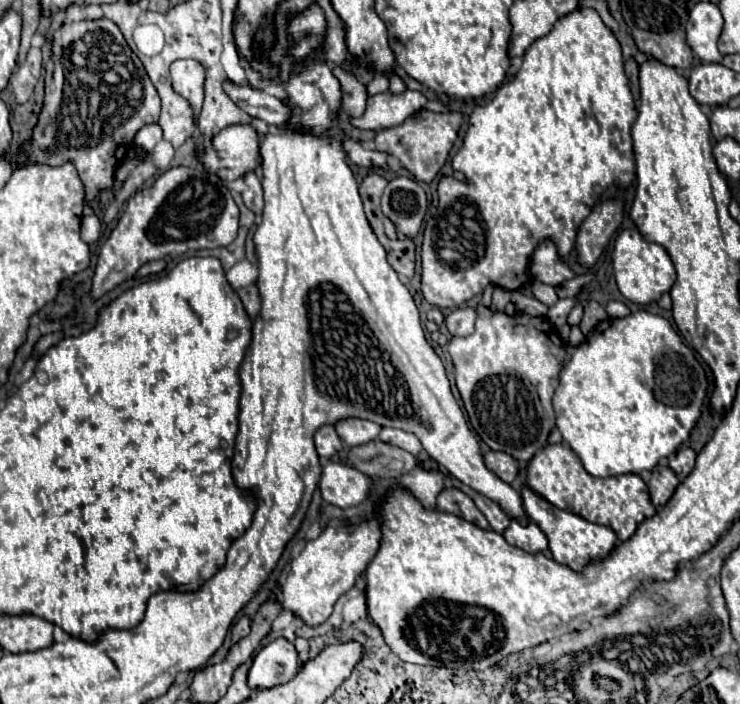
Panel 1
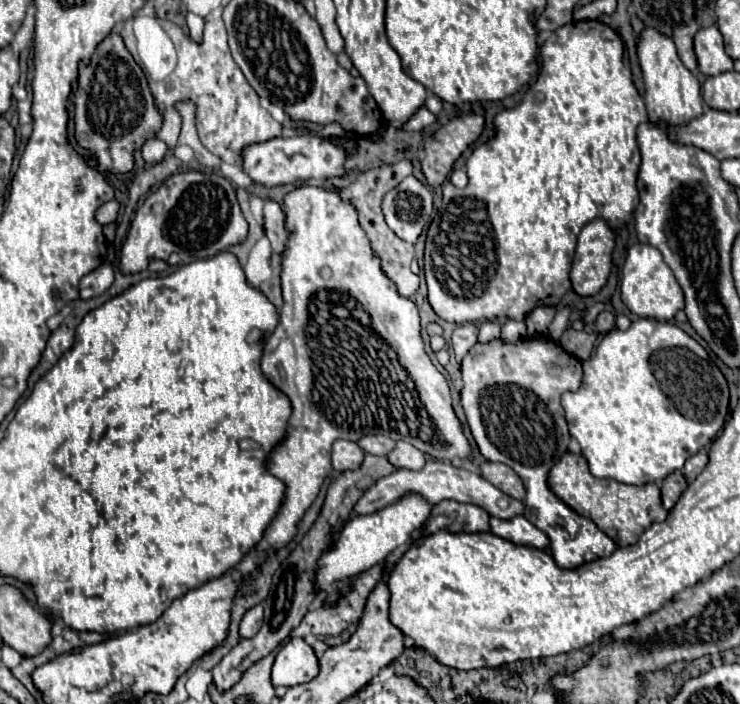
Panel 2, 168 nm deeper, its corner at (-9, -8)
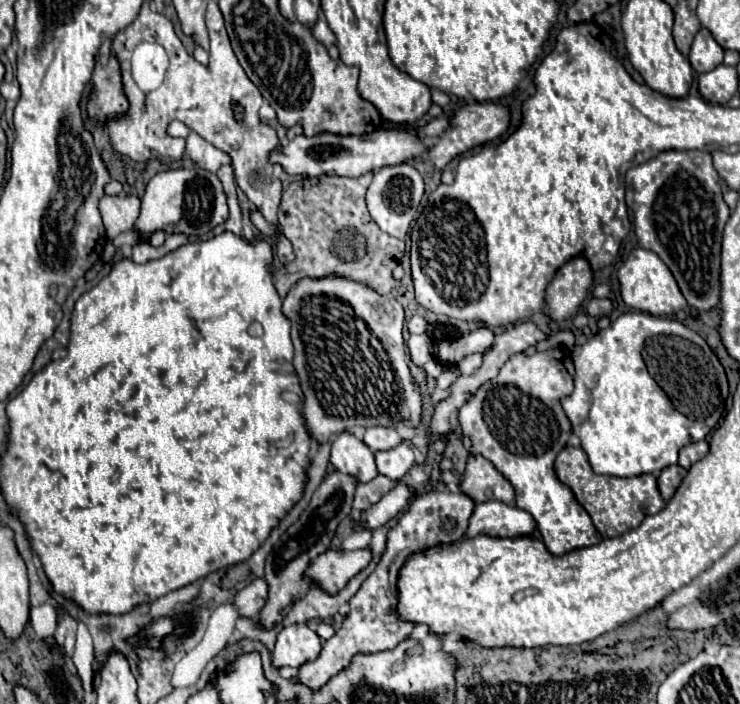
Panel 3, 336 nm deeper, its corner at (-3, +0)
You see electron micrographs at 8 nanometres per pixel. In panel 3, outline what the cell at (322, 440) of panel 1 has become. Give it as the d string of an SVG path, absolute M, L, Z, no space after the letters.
M350 432L338 434L334 438L330 462L334 464L336 470L356 476L360 482L372 480L374 476L378 476L372 450Z

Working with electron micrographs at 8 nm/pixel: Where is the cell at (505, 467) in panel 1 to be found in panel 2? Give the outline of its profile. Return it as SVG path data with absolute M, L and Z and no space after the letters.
M484 462L480 470L482 470L482 478L494 484L498 490L506 492L508 496L514 496L516 500L524 500L524 492L526 492L524 484L510 466L498 462Z

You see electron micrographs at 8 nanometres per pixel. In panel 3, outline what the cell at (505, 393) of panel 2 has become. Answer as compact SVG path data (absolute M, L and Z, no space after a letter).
M550 348L544 352L534 352L532 356L518 352L508 358L508 362L500 368L496 378L484 382L476 390L476 394L468 398L468 402L460 408L458 416L466 450L488 458L512 482L516 490L516 506L534 516L546 548L556 556L602 542L602 536L596 532L588 512L584 512L584 508L572 496L572 490L564 486L554 474L554 458L566 446L572 434L570 422L560 406L560 398L570 394L574 388L572 380L574 380L574 364L572 356L566 350Z

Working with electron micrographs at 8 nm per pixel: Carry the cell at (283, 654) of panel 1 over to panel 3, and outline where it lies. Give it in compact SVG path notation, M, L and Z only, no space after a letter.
M292 624L282 628L276 640L276 648L272 652L272 664L276 668L292 666L300 668L306 662L318 658L322 642L314 630L306 624Z

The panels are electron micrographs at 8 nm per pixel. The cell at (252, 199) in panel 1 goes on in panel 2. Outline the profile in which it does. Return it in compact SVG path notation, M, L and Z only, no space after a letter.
M268 200L264 204L264 218L266 218L266 230L264 230L264 234L270 240L274 254L282 256L282 252L286 248L286 240L288 240L284 212L282 212L282 208L276 202Z

